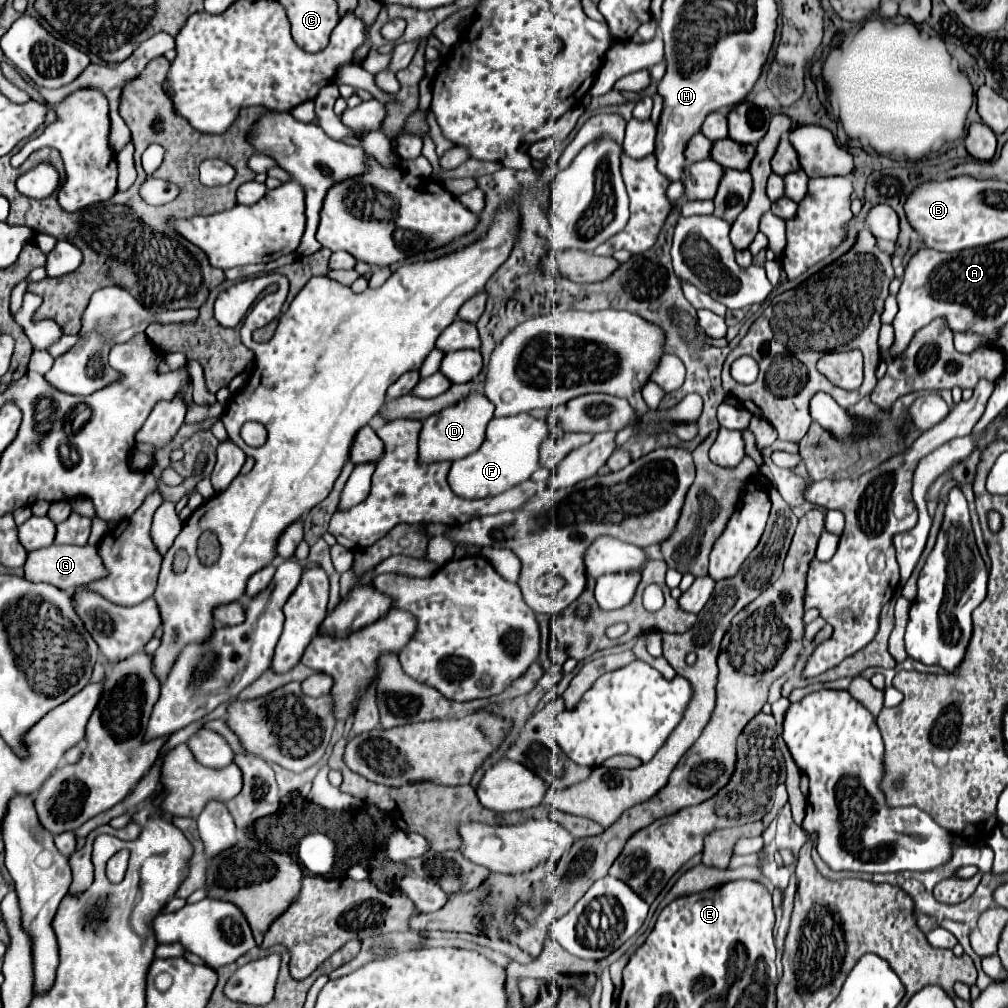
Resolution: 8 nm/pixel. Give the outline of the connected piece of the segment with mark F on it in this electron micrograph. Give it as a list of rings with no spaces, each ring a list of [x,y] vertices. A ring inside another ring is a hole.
[[[529,413],[513,415],[513,417],[493,417],[487,427],[487,437],[479,451],[473,455],[467,455],[461,461],[453,461],[447,481],[449,487],[465,499],[483,499],[499,495],[527,479],[541,467],[539,465],[539,451],[541,445],[549,437],[563,437],[565,431],[561,429],[561,423],[551,425],[547,419],[537,419]]]

